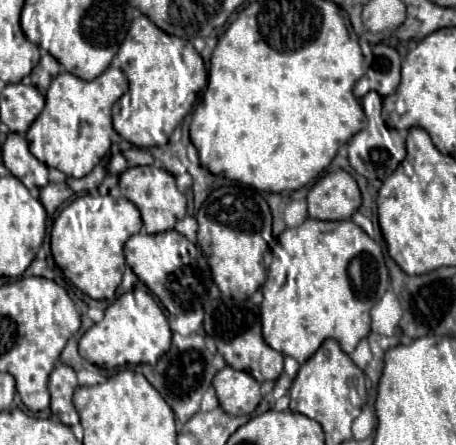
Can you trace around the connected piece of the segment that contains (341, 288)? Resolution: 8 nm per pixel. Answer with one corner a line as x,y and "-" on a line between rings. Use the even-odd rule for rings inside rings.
308,218
302,226
290,228
277,237
272,262
262,287
260,320
264,340
278,352
306,362
326,338
336,338
346,354
370,334
370,310
388,290
388,270
382,248
352,220
324,222

